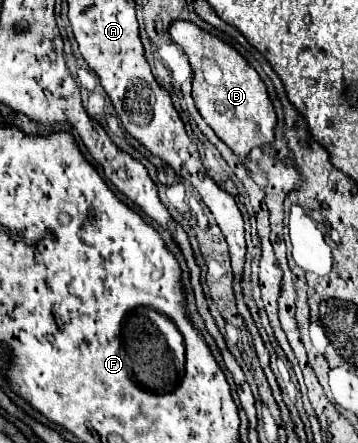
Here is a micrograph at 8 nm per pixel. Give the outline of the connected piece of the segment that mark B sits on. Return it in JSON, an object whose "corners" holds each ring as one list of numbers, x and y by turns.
{"corners":[[175,20,169,26,169,36,189,58,193,70,195,106,203,120,217,132,217,136,241,158,245,158,253,148,271,144,277,116,269,102,263,80,247,64,247,60,233,46,201,30,189,20]]}

